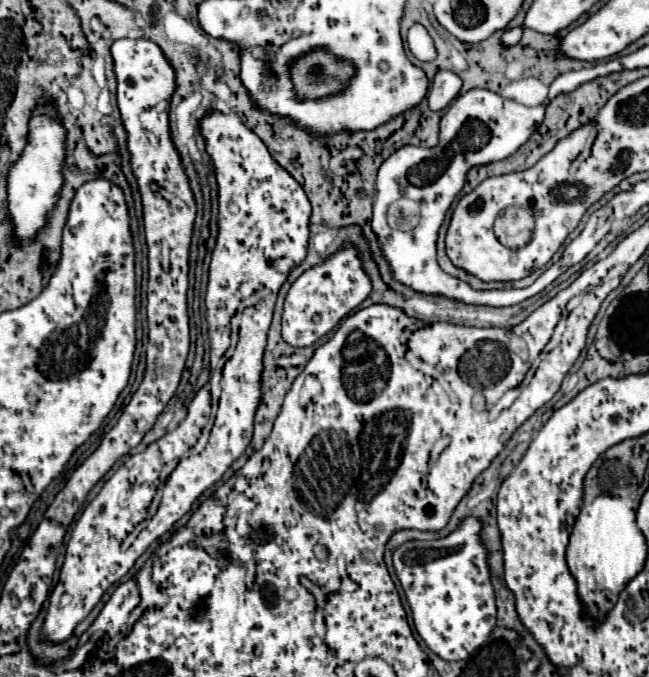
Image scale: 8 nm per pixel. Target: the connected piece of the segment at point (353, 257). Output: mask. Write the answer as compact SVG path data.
M345 245L343 249L329 255L319 265L301 273L291 285L285 297L283 311L283 339L293 347L309 347L331 329L339 325L339 321L359 307L371 293L371 279L363 269L359 259L359 249L353 245Z

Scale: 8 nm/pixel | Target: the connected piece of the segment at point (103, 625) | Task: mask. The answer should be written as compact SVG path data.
M131 579L127 583L121 583L115 589L115 593L111 595L111 599L105 603L105 607L101 609L101 613L95 619L95 623L89 627L89 633L101 629L109 637L119 635L127 627L129 613L137 605L139 605L139 587L137 587L137 581Z

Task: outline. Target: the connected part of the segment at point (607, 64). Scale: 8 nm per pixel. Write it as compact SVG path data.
M611 59L609 61L603 61L603 63L597 63L593 67L587 67L587 69L579 69L579 71L569 71L569 73L563 73L559 75L553 83L551 83L551 91L549 91L549 99L555 99L557 95L561 93L571 93L575 91L579 85L591 81L591 79L597 79L601 75L609 75L611 73Z

